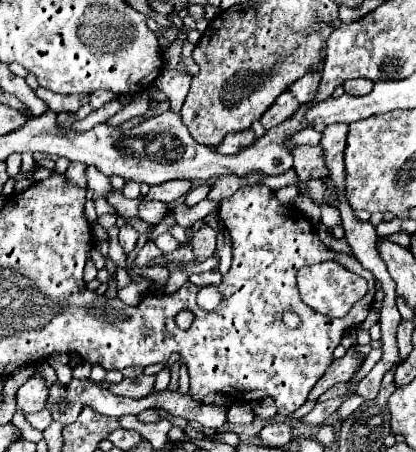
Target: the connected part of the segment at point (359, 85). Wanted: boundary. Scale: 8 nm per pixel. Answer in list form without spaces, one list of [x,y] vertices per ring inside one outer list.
[[[355,78],[355,80],[343,82],[345,92],[347,92],[347,94],[353,94],[353,96],[369,94],[369,92],[371,92],[371,86],[373,86],[373,82],[367,82],[367,78]]]

